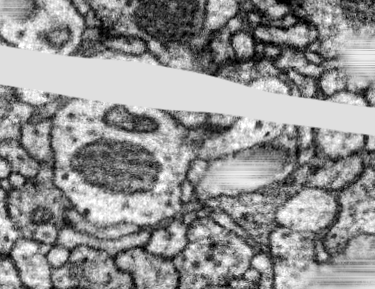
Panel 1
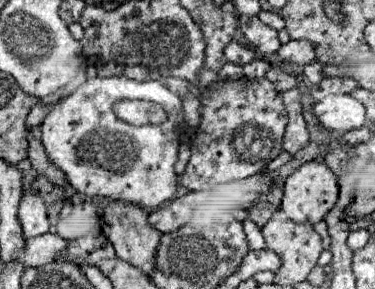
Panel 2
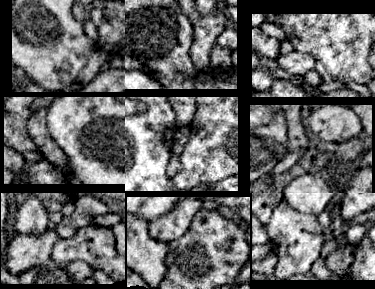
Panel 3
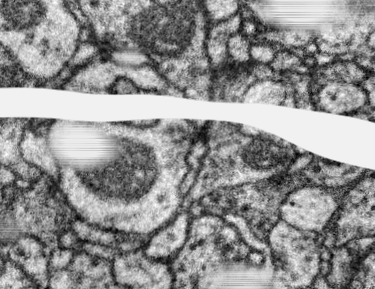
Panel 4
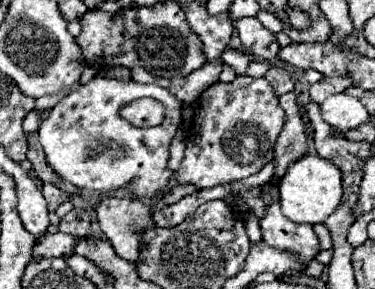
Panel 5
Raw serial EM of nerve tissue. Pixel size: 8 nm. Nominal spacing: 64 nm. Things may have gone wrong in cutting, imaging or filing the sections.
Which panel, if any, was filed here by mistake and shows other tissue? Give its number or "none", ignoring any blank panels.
none

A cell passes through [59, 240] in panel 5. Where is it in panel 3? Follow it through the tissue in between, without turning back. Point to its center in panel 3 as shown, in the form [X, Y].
[25, 253]

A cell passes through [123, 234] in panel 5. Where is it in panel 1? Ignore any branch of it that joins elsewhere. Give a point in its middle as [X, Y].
[155, 280]

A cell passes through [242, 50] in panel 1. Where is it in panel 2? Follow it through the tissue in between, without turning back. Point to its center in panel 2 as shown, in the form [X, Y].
[231, 72]

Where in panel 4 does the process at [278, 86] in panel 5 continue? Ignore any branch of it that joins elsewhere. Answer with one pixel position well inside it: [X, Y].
[286, 61]

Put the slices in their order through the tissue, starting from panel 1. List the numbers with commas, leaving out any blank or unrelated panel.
1, 4, 3, 2, 5

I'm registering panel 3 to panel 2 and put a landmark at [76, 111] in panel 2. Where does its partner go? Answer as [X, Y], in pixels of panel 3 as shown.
[80, 102]

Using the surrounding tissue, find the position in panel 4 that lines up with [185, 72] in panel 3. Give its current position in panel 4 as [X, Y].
[200, 71]

